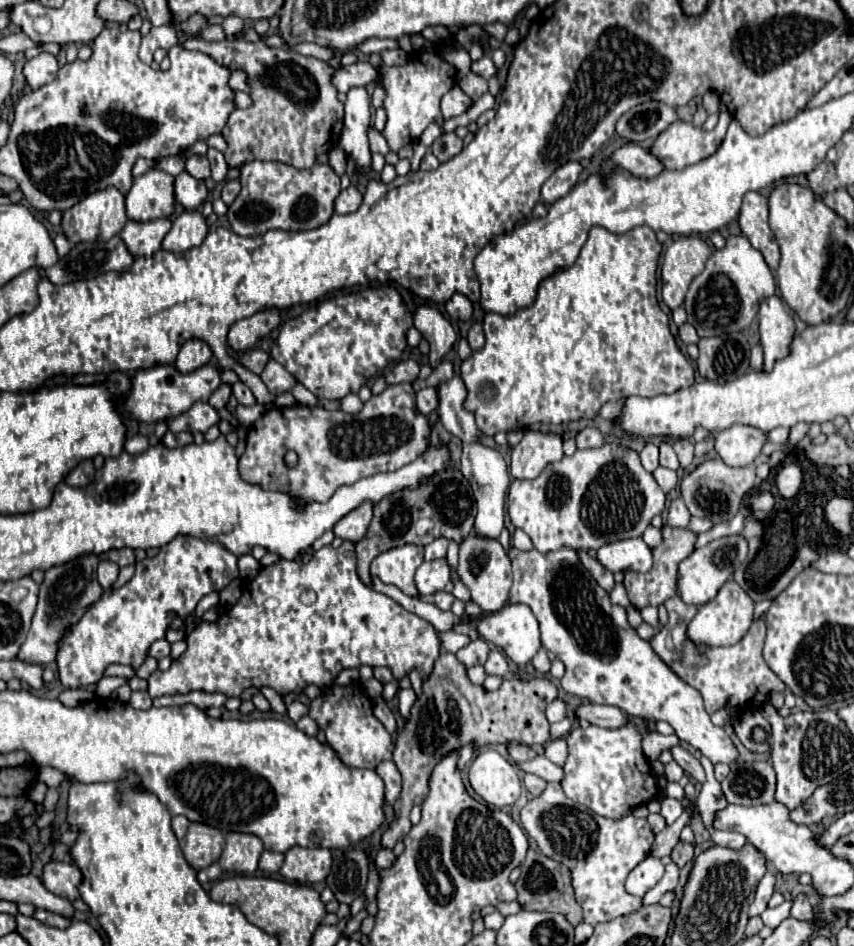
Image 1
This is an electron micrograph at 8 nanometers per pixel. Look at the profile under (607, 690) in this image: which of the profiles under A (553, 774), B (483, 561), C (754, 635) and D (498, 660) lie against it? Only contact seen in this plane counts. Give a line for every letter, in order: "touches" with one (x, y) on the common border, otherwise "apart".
A: apart
B: touches (512, 574)
C: touches (679, 677)
D: apart

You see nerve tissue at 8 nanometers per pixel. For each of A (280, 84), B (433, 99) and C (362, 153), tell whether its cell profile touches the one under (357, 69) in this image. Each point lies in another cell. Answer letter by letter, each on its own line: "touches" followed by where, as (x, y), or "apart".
A: touches (333, 83)
B: touches (382, 74)
C: touches (355, 87)

